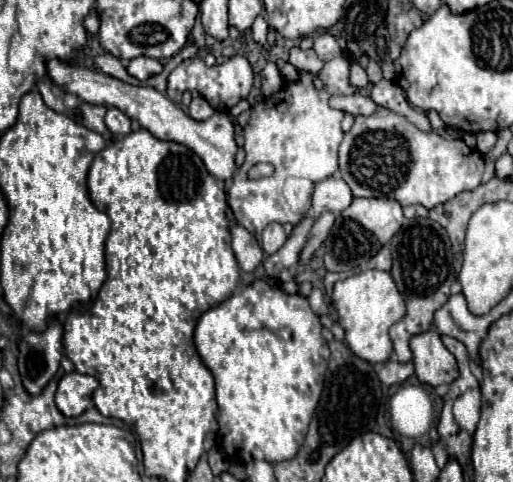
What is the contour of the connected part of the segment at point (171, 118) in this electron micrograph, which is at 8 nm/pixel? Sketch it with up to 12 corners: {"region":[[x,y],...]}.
{"region":[[46,61],[50,81],[82,103],[116,107],[154,137],[236,173],[226,113],[194,121],[164,93],[80,63]]}

